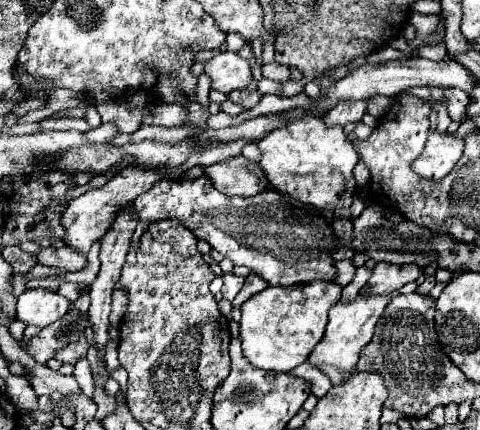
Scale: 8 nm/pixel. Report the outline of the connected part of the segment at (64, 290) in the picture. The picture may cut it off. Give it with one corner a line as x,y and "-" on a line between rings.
62,282
58,286
58,294
62,294
64,298
68,298
72,302
78,298
78,290
80,290
80,284
74,284
74,282

